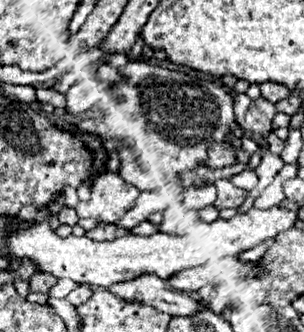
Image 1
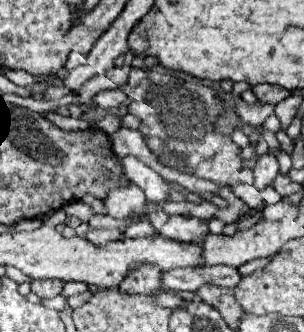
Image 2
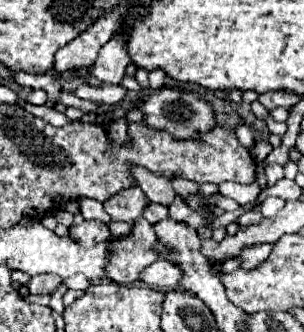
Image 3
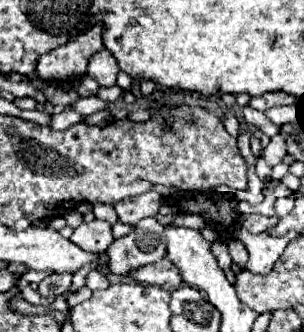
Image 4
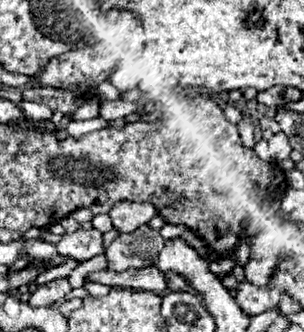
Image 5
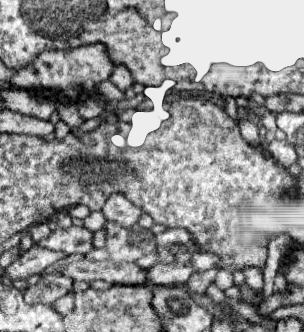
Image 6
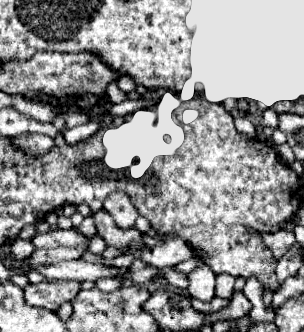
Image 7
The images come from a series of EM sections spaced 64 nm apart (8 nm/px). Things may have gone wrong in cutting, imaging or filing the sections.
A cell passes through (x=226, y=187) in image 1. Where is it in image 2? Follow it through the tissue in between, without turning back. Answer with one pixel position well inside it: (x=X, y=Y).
(x=236, y=208)

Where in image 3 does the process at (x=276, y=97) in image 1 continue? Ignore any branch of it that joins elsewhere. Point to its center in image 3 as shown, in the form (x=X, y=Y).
(x=275, y=99)

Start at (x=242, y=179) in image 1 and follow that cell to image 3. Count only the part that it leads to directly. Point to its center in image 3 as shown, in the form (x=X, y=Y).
(x=244, y=194)

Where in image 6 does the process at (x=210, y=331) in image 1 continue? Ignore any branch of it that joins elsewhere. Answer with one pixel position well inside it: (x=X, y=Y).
(x=180, y=316)

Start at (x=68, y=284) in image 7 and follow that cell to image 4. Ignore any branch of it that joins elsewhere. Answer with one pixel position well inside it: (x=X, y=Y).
(x=60, y=283)

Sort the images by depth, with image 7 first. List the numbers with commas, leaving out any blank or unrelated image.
7, 6, 5, 4, 3, 2, 1

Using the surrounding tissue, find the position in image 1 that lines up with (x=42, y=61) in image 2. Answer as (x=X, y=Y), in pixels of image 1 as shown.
(x=39, y=60)

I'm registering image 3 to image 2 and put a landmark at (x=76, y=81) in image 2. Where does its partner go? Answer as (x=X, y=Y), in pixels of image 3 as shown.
(x=69, y=76)

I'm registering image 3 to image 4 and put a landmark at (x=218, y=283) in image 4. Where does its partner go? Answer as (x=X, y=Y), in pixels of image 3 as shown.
(x=209, y=284)

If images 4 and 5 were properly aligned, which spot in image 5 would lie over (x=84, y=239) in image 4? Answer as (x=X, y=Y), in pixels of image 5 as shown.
(x=80, y=245)

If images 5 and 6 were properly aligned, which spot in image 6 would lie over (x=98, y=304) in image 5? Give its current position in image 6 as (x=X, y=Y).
(x=93, y=299)

